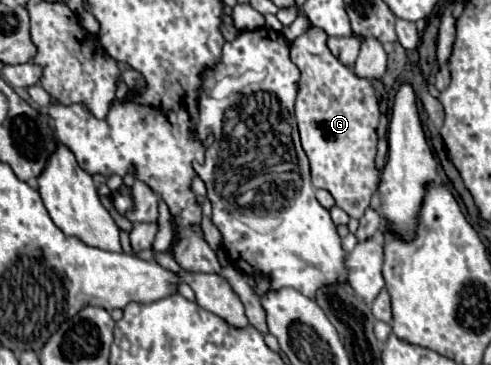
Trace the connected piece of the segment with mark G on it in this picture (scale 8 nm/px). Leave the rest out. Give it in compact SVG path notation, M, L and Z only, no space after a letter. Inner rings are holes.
M313 27L291 43L291 59L301 71L295 119L311 165L311 183L327 189L349 217L359 219L379 185L379 171L375 169L379 101L373 85L367 79L355 77L351 67L339 63L325 41L327 35Z

